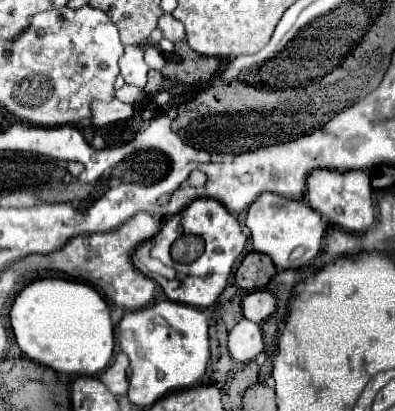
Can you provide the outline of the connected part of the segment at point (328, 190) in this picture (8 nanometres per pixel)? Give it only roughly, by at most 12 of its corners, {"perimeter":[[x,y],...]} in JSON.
{"perimeter":[[315,169],[309,205],[345,231],[375,221],[367,171]]}

